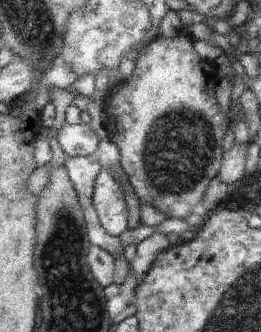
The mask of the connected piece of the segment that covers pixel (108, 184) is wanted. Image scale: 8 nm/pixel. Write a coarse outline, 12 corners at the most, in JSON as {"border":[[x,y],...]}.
{"border":[[107,170],[94,181],[92,204],[103,229],[128,229],[128,205]]}

